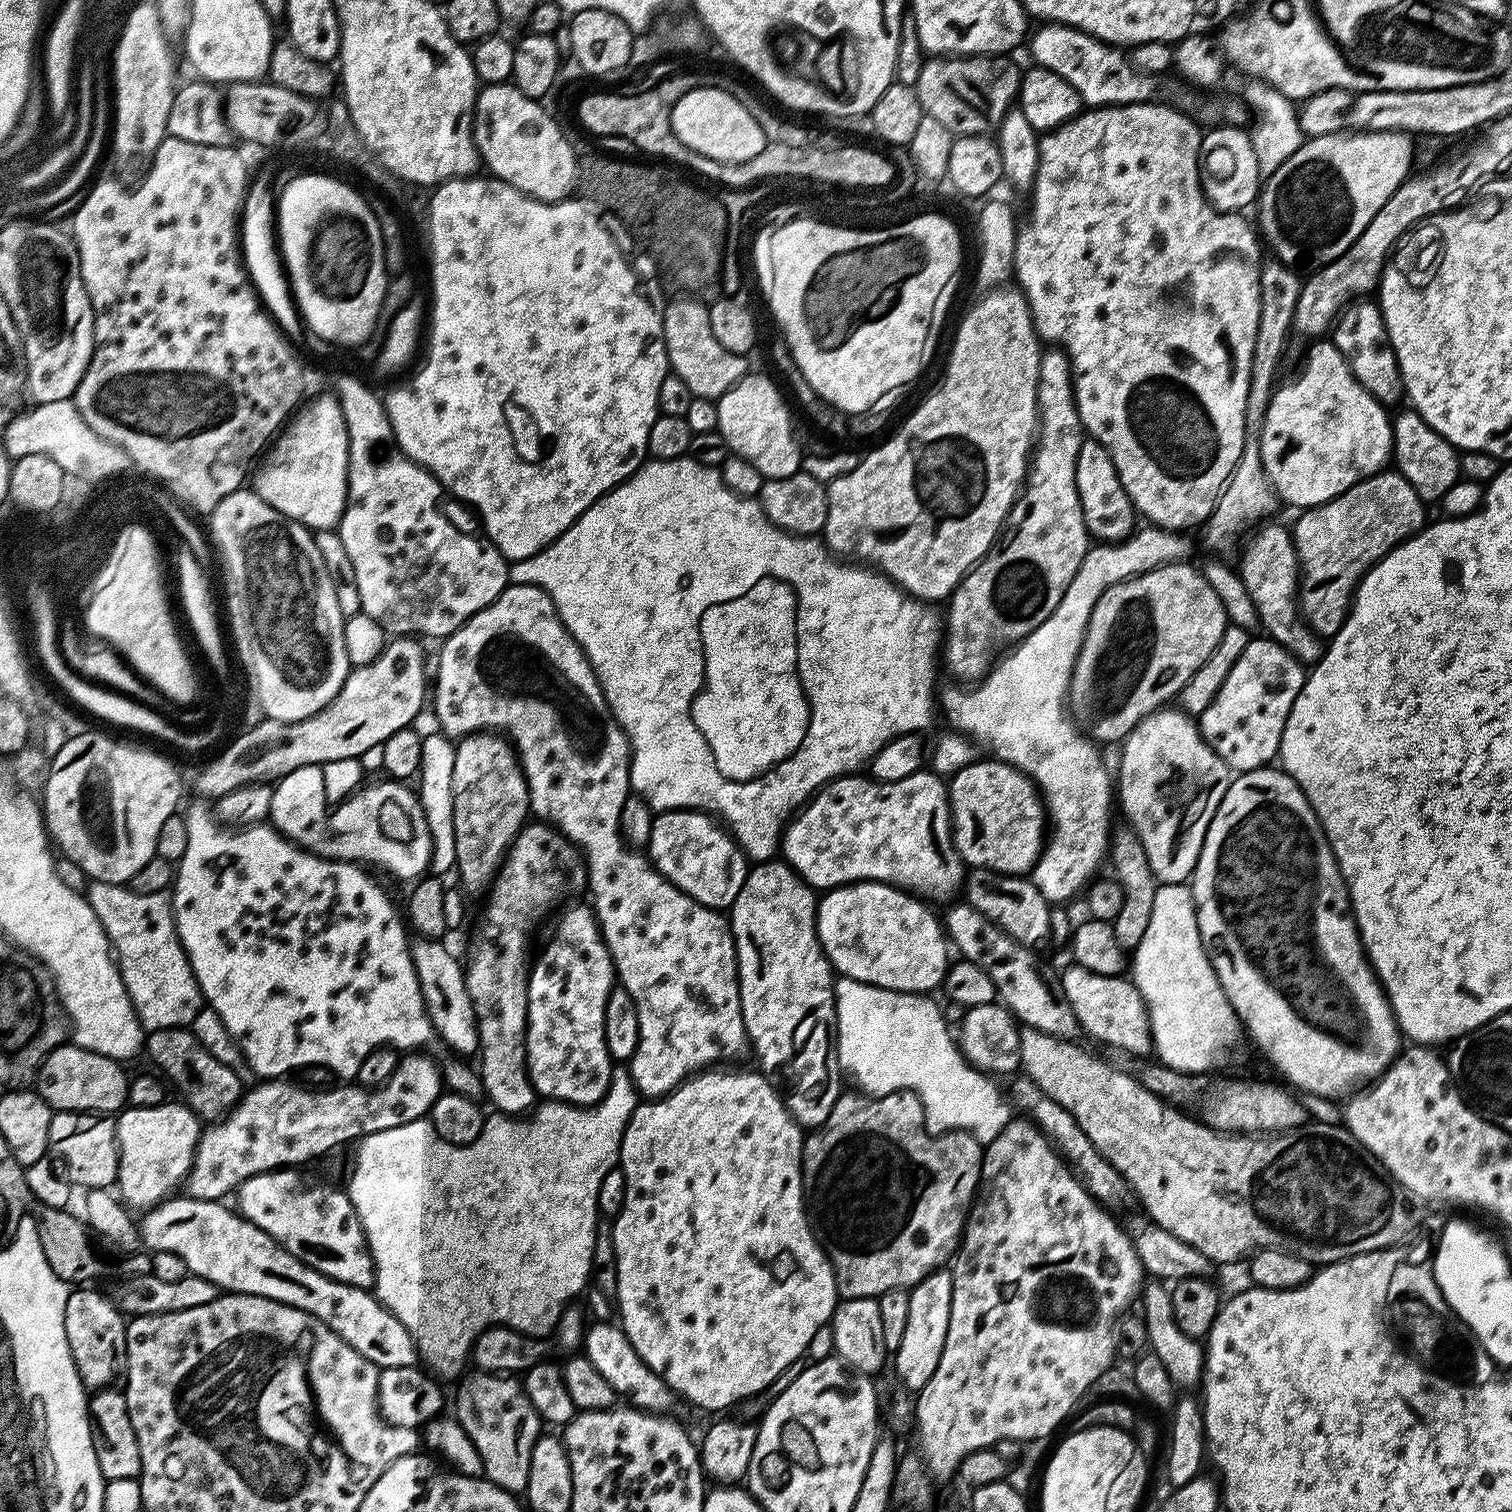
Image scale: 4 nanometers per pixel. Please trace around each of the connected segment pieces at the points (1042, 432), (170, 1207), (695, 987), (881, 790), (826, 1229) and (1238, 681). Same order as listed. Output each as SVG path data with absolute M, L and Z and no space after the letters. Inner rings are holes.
M1059 346L1049 347L1040 357L1036 406L1040 414L1038 435L1026 487L1010 513L1012 521L996 537L990 551L962 578L946 604L942 664L960 682L983 680L1001 649L1019 644L1054 614L1054 606L1062 602L1070 578L1078 574L1078 566L1082 566L1090 547L1082 502L1075 488L1075 463L1086 433L1076 409L1072 362Z
M176 1194L171 1198L161 1201L154 1208L149 1208L139 1217L140 1243L145 1249L152 1248L153 1253L170 1252L180 1255L185 1269L198 1278L206 1278L206 1282L214 1282L218 1290L228 1294L241 1292L247 1296L261 1296L270 1298L274 1302L288 1304L303 1312L309 1312L314 1318L321 1320L338 1338L342 1338L362 1358L377 1368L414 1368L417 1367L418 1357L416 1344L402 1322L390 1314L375 1295L367 1288L355 1288L337 1280L331 1280L326 1274L314 1270L309 1264L304 1264L297 1256L290 1254L270 1234L258 1230L254 1222L250 1222L239 1211L232 1212L227 1203L219 1200L199 1200L187 1194Z
M509 583L502 594L490 606L478 610L458 630L454 630L449 636L443 637L440 648L440 657L436 660L436 693L431 693L430 704L436 707L436 720L440 723L439 731L449 738L469 736L471 732L494 732L503 734L510 741L513 749L518 753L520 770L524 773L524 781L528 787L528 806L531 815L537 821L543 822L562 835L582 850L584 863L586 865L586 888L596 895L594 903L594 915L600 925L600 934L608 953L612 959L612 967L618 977L619 987L628 992L636 1007L638 1020L638 1042L631 1059L627 1061L628 1075L632 1077L632 1085L637 1093L644 1098L659 1098L668 1095L677 1085L683 1083L689 1076L707 1069L715 1060L724 1060L727 1056L736 1056L743 1048L746 1048L746 1037L744 1034L744 1019L742 1018L742 1006L740 1005L740 983L736 973L736 947L732 937L732 925L729 917L723 911L708 908L702 902L690 898L678 886L656 871L652 861L648 859L643 851L629 846L620 834L620 815L626 798L630 795L628 783L628 765L630 763L630 749L628 738L624 729L612 718L608 711L608 703L604 701L604 695L600 689L600 683L596 680L594 670L590 662L584 656L584 652L574 642L574 638L566 630L566 626L556 617L554 602L541 588L533 584ZM704 954L714 959L712 962L712 974L704 974Z
M921 770L889 784L862 777L860 774L841 776L813 795L782 833L779 851L782 856L784 852L783 859L814 890L876 881L895 885L920 898L929 896L932 900L951 901L955 897L952 895L961 891L966 865L952 840L952 811L948 808L945 781L932 770Z
M891 1092L885 1096L856 1097L841 1094L830 1110L830 1118L822 1122L818 1130L805 1139L802 1167L804 1169L804 1195L808 1219L817 1240L824 1248L828 1261L832 1263L836 1291L845 1300L857 1300L867 1296L877 1298L884 1291L895 1288L911 1289L926 1275L947 1265L953 1259L964 1230L964 1221L968 1219L968 1209L976 1198L976 1189L980 1187L980 1167L984 1161L984 1148L969 1132L942 1132L933 1134L924 1131L924 1107L920 1099L912 1092Z
M1252 640L1241 650L1220 689L1198 716L1200 736L1233 773L1253 772L1271 765L1279 757L1282 730L1290 706L1294 706L1294 698L1302 690L1305 675L1305 665L1277 640Z

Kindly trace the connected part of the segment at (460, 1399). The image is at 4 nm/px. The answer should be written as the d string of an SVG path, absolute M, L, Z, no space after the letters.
M472 1370L472 1373L468 1377L466 1376L459 1381L461 1384L456 1388L454 1419L462 1426L462 1430L470 1438L470 1442L474 1442L474 1446L482 1458L486 1479L507 1492L523 1493L528 1487L530 1478L530 1454L534 1450L536 1439L542 1434L540 1416L524 1392L523 1383L515 1375Z

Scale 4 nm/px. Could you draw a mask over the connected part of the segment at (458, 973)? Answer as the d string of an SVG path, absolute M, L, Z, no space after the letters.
M416 938L411 941L410 951L414 970L418 974L418 986L426 1014L432 1023L432 1031L440 1036L457 1052L457 1057L472 1058L479 1053L480 1035L476 1025L476 1015L470 1002L464 981L464 969L461 961L456 961L440 940Z

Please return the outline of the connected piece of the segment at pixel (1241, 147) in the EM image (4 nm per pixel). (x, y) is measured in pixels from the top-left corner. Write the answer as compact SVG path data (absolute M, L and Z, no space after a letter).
M1223 126L1213 132L1205 131L1200 138L1200 184L1204 188L1204 195L1221 212L1243 213L1243 208L1248 208L1257 203L1262 187L1262 179L1258 172L1258 161L1251 145L1249 133L1240 126Z

